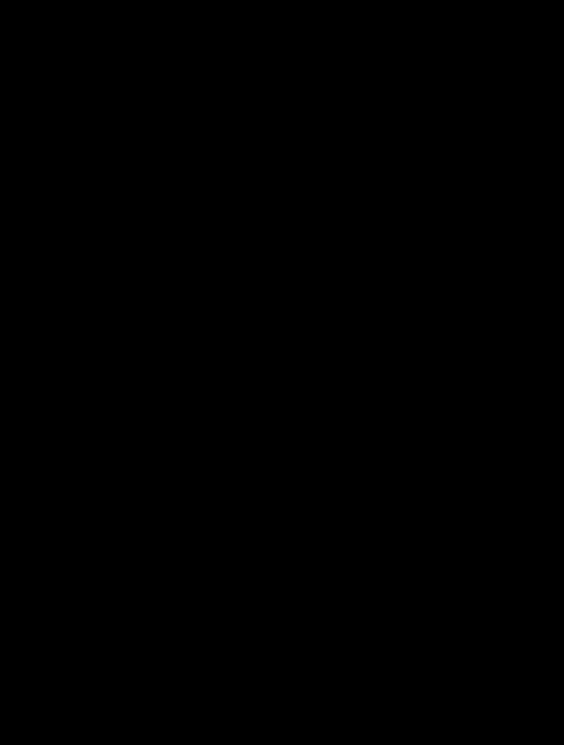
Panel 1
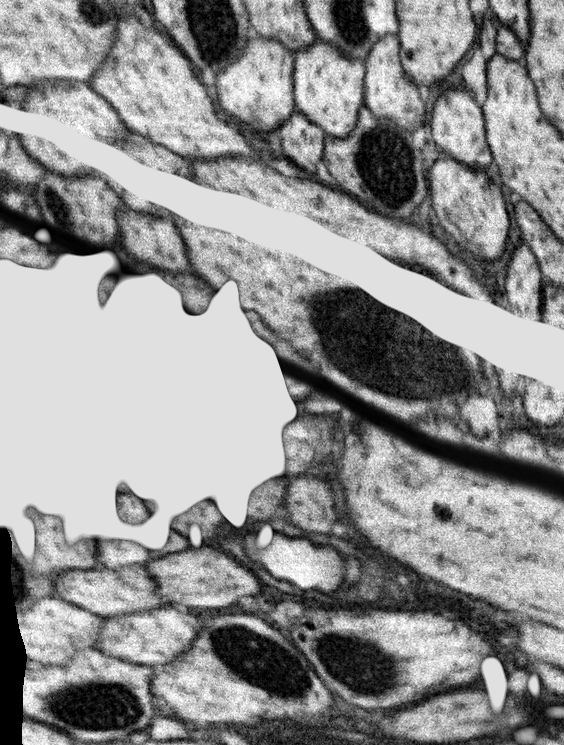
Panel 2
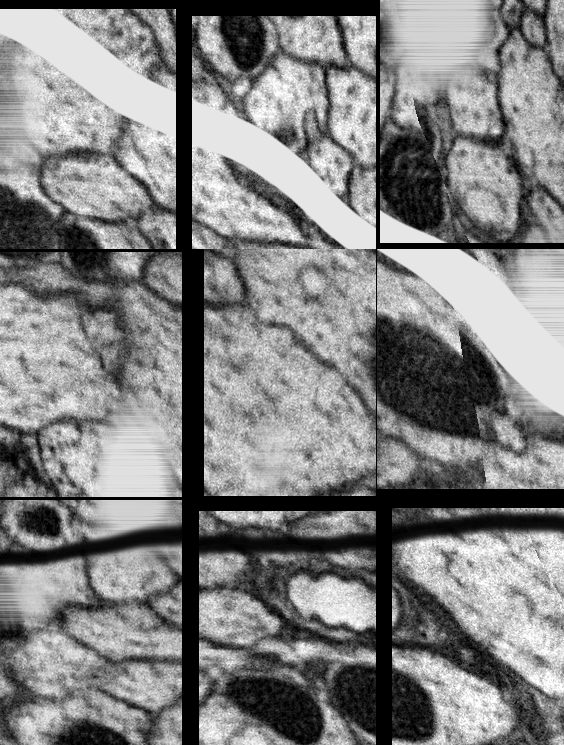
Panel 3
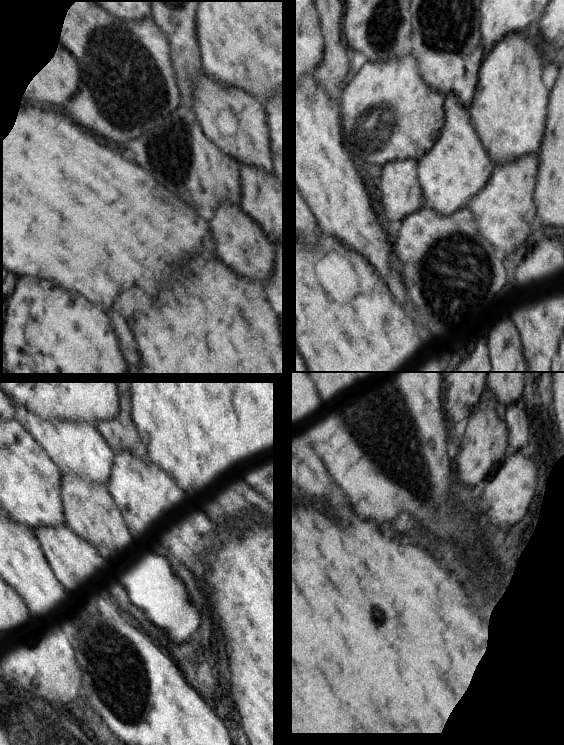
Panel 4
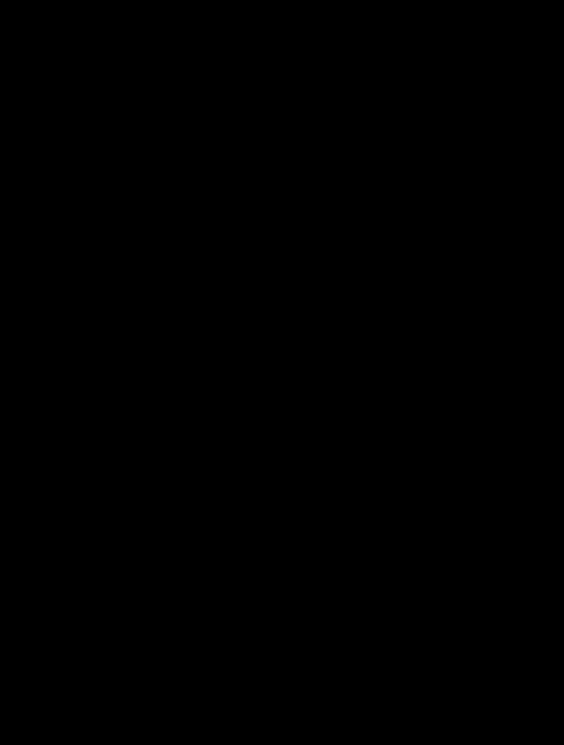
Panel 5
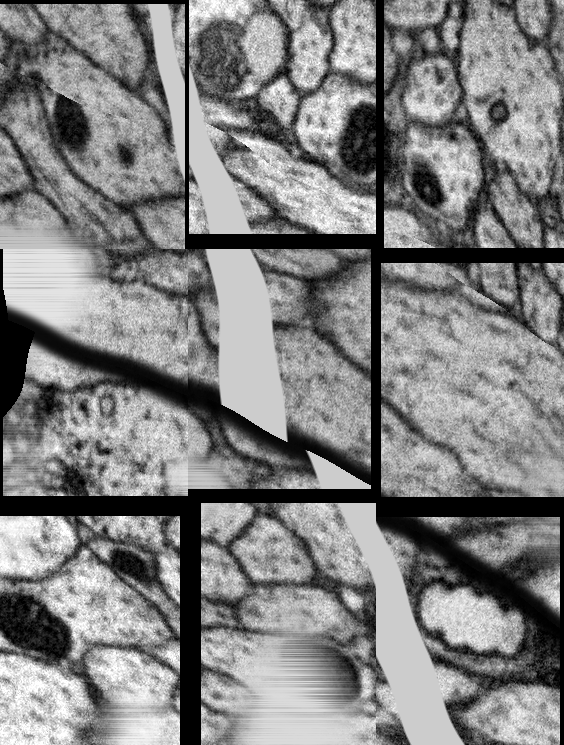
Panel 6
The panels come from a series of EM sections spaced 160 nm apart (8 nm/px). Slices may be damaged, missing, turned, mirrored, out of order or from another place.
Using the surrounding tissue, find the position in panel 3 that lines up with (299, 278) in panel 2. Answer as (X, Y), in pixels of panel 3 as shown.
(328, 291)

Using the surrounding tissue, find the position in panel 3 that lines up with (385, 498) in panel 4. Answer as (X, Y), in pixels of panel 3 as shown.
(499, 440)

